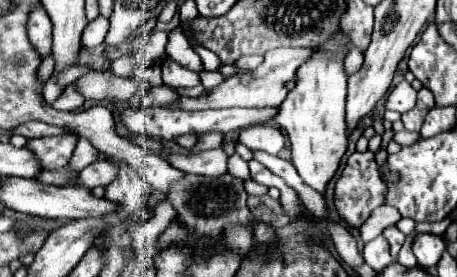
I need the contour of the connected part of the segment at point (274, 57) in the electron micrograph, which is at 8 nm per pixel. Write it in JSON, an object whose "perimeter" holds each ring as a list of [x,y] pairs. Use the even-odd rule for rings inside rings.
{"perimeter":[[[276,48],[264,54],[264,62],[254,68],[252,72],[244,72],[232,78],[226,78],[218,90],[210,90],[208,96],[202,98],[180,98],[170,108],[182,108],[182,110],[206,110],[206,108],[262,108],[262,106],[280,106],[280,102],[286,98],[288,88],[286,84],[296,78],[298,68],[310,60],[316,54],[314,48]]]}

